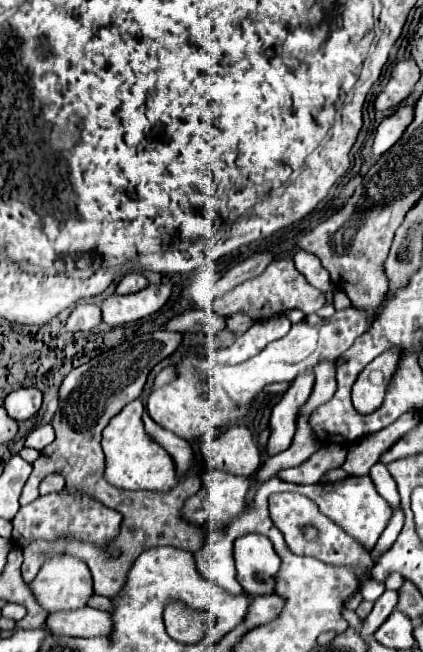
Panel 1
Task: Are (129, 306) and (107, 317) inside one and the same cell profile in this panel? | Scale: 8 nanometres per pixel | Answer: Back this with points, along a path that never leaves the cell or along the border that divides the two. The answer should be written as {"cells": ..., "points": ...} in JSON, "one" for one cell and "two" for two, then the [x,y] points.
{"cells":"one","points":[[120,317]]}

